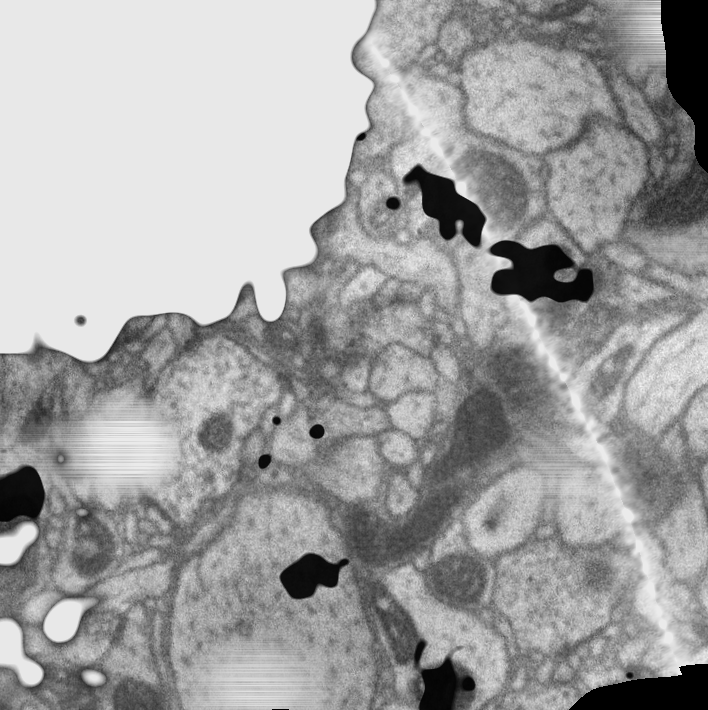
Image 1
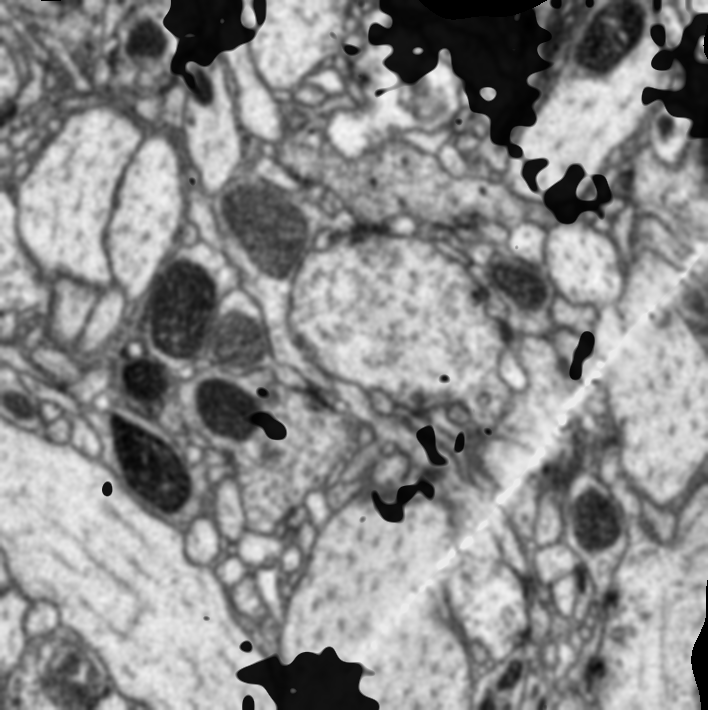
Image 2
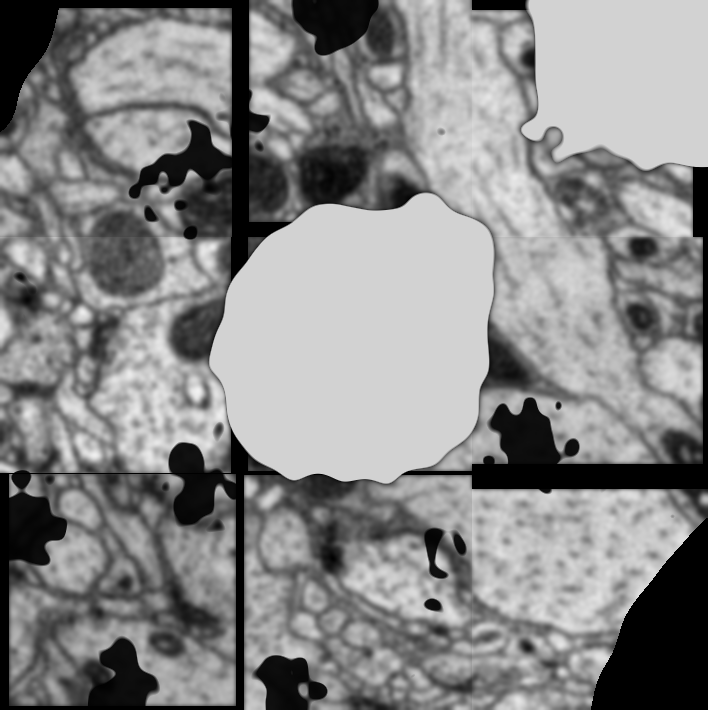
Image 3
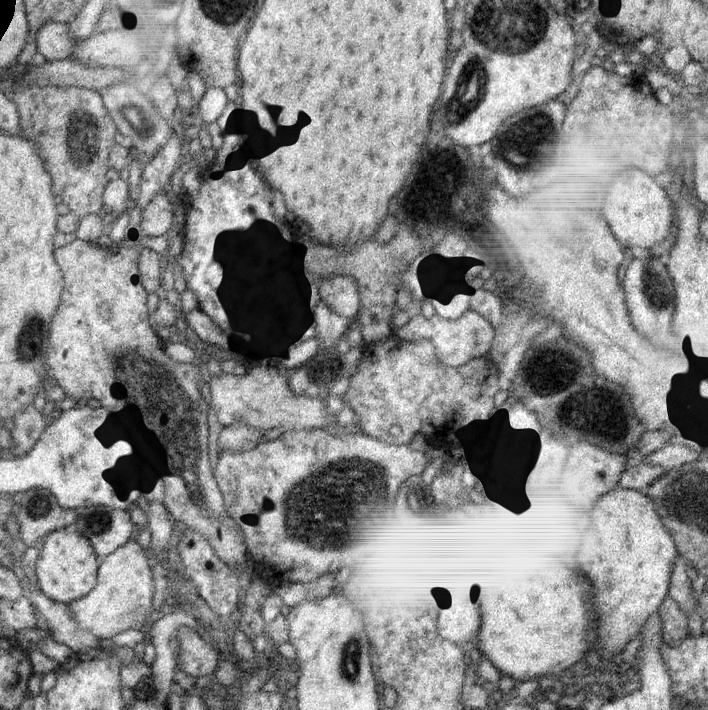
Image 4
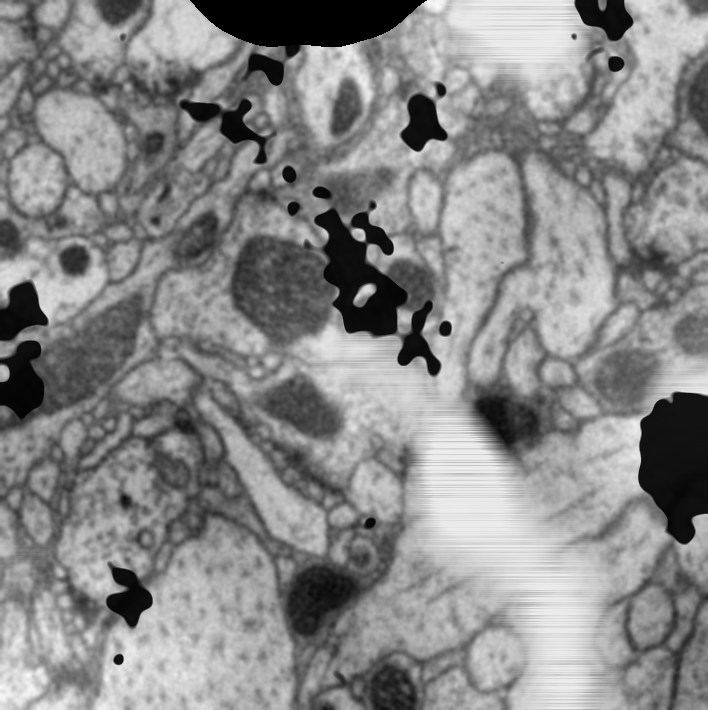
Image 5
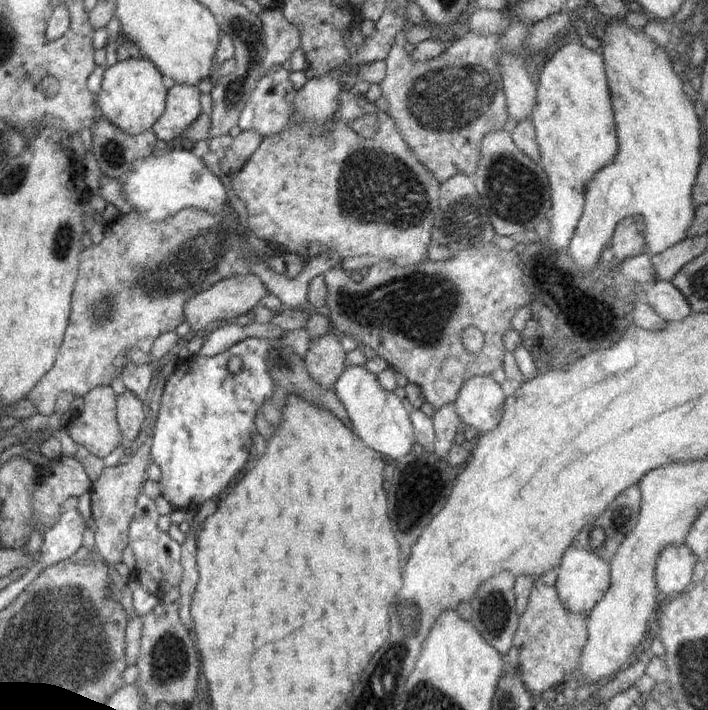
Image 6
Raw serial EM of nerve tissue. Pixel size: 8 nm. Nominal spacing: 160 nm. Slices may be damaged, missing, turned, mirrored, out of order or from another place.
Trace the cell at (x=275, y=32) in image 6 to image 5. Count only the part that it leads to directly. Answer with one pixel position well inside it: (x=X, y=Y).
(x=214, y=83)

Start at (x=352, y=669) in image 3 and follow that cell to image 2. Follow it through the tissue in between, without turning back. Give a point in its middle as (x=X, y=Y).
(x=565, y=592)

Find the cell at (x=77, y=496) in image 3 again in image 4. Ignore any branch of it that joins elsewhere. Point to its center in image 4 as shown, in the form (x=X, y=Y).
(x=108, y=529)

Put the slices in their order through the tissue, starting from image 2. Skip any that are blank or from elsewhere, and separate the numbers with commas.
2, 3, 6, 5, 4, 1

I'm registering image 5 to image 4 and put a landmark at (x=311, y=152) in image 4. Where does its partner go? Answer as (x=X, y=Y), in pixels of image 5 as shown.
(x=180, y=625)

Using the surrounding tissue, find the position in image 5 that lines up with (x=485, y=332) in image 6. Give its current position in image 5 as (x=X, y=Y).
(x=388, y=430)

